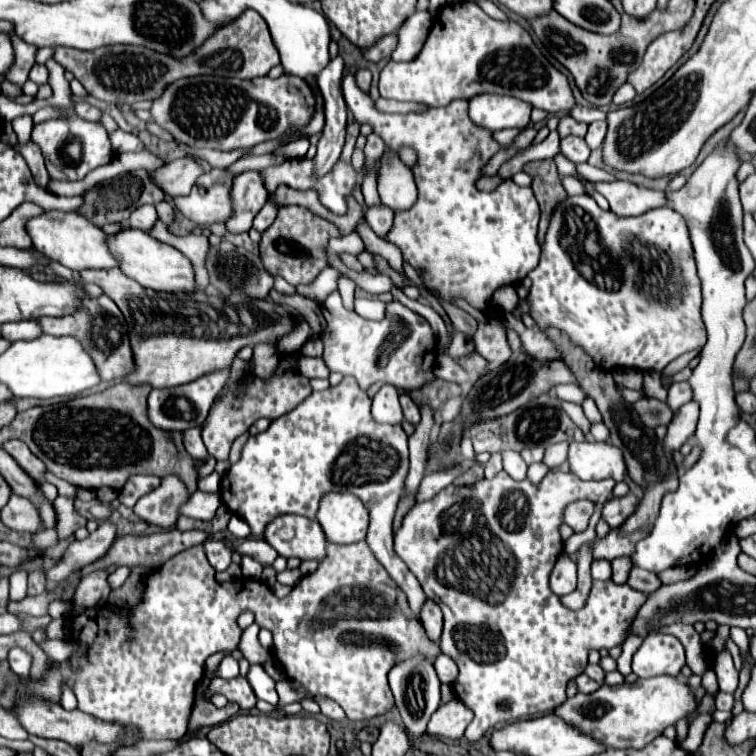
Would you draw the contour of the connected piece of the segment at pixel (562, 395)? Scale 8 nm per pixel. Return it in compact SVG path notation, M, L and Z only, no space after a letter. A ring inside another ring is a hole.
M556 385L552 391L554 391L554 395L558 395L558 399L572 401L572 403L578 403L578 405L586 397L584 391L580 387L574 387L574 385Z

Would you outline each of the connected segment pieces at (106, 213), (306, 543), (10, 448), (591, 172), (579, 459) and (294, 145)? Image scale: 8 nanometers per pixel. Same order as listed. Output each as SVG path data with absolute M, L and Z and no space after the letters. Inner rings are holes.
M136 169L136 171L128 171L122 173L110 181L102 181L98 183L94 189L90 189L88 193L84 193L86 203L80 207L80 213L90 219L94 225L102 227L104 223L124 223L128 219L128 209L136 209L140 205L146 203L158 203L164 199L164 193L156 187L156 183L152 181L152 173L146 169Z
M280 515L266 527L264 539L282 557L298 557L300 561L324 561L328 543L320 523L300 515Z
M12 439L12 441L6 441L2 447L4 447L4 451L8 451L8 453L16 459L16 463L18 463L38 485L44 483L46 467L44 467L44 463L26 447L26 443L22 443L22 441L18 441L18 439Z
M582 163L582 165L576 165L578 167L578 173L584 175L588 181L616 181L616 177L604 169L598 169L598 167L592 167L588 163Z
M570 443L568 449L570 471L578 479L614 479L622 481L626 475L624 457L618 447L610 443Z
M298 139L298 141L292 141L292 143L288 143L286 147L282 147L280 153L284 153L284 155L290 157L290 159L294 159L294 157L304 157L306 151L308 151L308 147L310 147L308 139Z

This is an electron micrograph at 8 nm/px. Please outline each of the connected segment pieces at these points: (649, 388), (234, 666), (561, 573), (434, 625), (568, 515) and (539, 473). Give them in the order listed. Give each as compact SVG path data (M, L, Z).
M644 372L644 390L648 393L650 398L655 398L664 402L667 399L667 390L662 387L661 376L662 373L660 372Z
M222 659L220 663L220 669L216 673L218 677L224 677L224 679L232 679L236 675L240 675L240 669L238 669L238 661L236 659Z
M560 555L550 575L550 589L556 595L568 595L576 589L576 563Z
M426 601L426 605L422 607L422 625L424 625L424 631L428 635L428 639L432 639L434 643L440 641L440 635L442 635L442 611L438 607L436 601Z
M574 501L564 509L564 523L570 525L574 531L584 531L588 527L588 519L594 513L592 501Z
M534 463L534 465L528 467L528 481L530 483L540 483L546 473L548 473L548 467L544 463Z

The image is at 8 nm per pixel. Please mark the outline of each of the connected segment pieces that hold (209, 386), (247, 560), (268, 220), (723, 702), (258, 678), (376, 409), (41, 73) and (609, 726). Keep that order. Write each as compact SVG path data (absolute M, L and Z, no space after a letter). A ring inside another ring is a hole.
M228 369L224 371L214 371L210 375L204 375L192 383L180 385L180 387L170 387L170 389L152 389L150 397L148 397L148 415L150 421L164 431L186 431L190 427L202 425L208 417L208 411L216 399L216 395L220 393L220 389L224 387L228 379Z
M248 555L242 557L240 567L242 567L242 575L248 577L248 579L260 579L260 575L262 575L262 565L258 561L254 561L252 557L248 557Z
M268 199L268 201L264 203L264 207L258 211L256 219L252 221L252 229L256 229L258 233L266 231L266 229L268 229L268 227L274 223L276 213L278 213L278 205L276 205L272 199Z
M718 691L718 695L716 695L716 709L720 709L720 711L732 711L734 709L734 695Z
M250 665L246 679L252 685L252 689L254 689L258 699L268 701L272 705L278 705L278 693L275 689L275 681L264 671L262 665Z
M384 385L372 399L372 417L376 423L400 423L402 409L398 403L396 387Z
M34 65L32 71L30 71L30 79L36 83L36 85L46 85L48 83L48 71L44 65Z
M662 675L652 679L638 679L636 683L622 683L614 687L602 685L598 691L584 695L576 693L556 707L556 715L564 721L582 727L588 735L600 739L616 749L642 749L664 733L666 727L676 727L682 717L692 717L698 711L698 701L686 681Z

